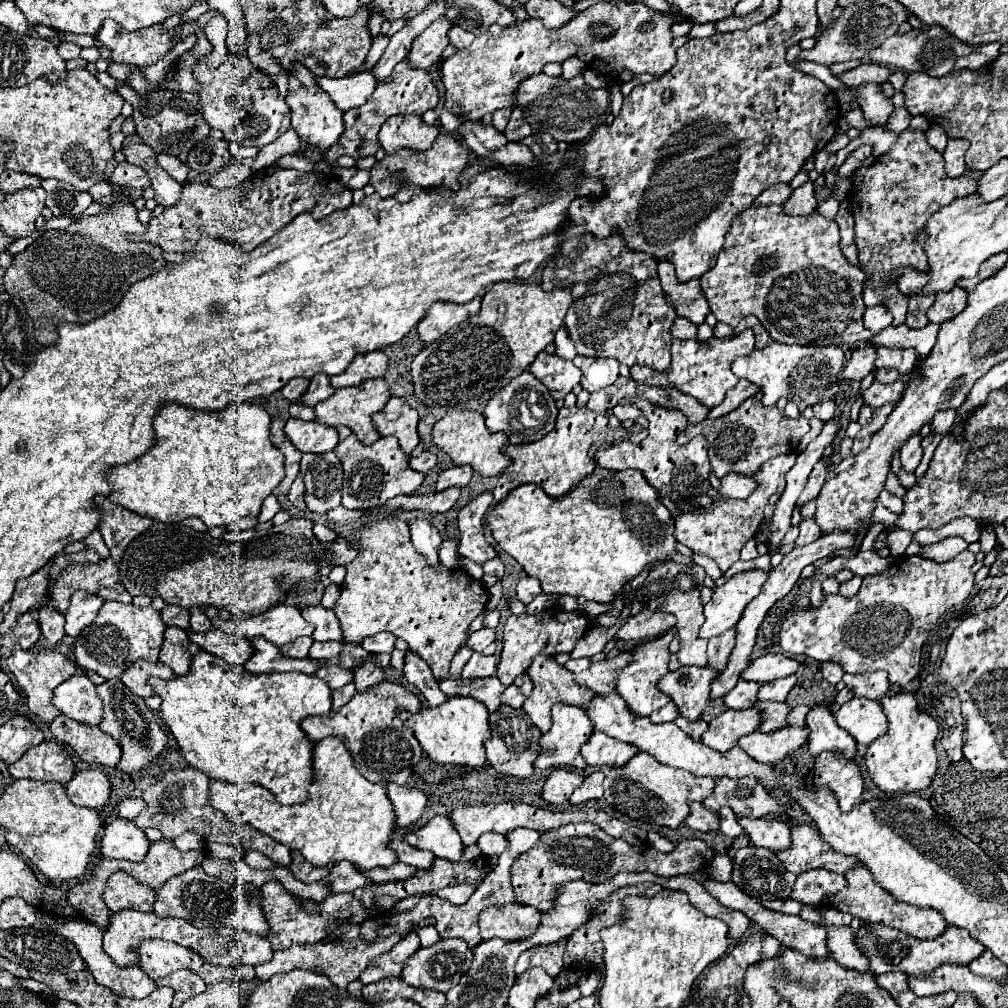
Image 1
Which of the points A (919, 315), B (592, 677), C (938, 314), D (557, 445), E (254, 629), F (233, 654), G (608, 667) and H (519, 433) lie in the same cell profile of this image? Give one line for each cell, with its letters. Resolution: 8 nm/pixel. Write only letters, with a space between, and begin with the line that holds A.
A
B G
C
D
E
F
H

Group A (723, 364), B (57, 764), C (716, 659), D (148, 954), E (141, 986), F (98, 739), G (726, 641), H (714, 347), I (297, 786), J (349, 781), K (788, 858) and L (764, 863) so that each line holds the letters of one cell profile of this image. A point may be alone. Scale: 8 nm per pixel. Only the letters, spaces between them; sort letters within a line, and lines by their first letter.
A H
B
C G
D
E
F
I
J
K
L

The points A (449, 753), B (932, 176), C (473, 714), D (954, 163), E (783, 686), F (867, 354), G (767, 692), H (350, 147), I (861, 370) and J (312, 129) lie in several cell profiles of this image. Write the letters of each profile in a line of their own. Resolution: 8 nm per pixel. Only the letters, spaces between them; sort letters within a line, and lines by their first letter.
A C
B
D
E G
F I
H
J

